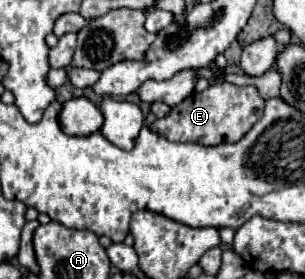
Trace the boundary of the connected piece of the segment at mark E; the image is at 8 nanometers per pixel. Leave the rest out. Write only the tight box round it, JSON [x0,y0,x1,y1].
[150,82,264,146]

